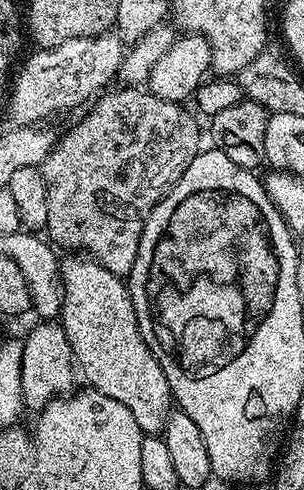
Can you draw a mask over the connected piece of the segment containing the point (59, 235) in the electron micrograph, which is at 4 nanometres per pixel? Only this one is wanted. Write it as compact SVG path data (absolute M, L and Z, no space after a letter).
M120 86L117 92L112 91L105 91L91 105L93 108L65 136L61 135L57 139L50 150L50 154L46 157L43 164L39 165L39 170L46 182L46 194L48 195L47 239L57 249L63 250L63 248L68 248L64 250L72 254L87 254L106 270L110 270L110 274L126 278L134 266L134 258L138 254L138 242L142 238L142 230L150 210L154 210L154 206L171 190L172 185L180 181L186 166L190 166L190 162L194 162L194 158L202 150L202 144L200 144L200 128L196 125L195 118L184 109L186 107L183 103L175 100L163 100L140 86Z

